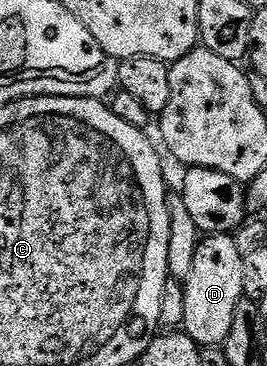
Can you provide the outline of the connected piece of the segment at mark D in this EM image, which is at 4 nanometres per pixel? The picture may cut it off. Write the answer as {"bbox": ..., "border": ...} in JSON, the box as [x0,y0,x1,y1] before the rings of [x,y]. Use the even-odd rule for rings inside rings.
{"bbox":[183,234,245,348],"border":[[[210,234],[202,237],[195,252],[191,276],[183,280],[183,332],[202,348],[224,347],[231,326],[235,324],[235,308],[245,297],[245,254],[233,234]]]}

